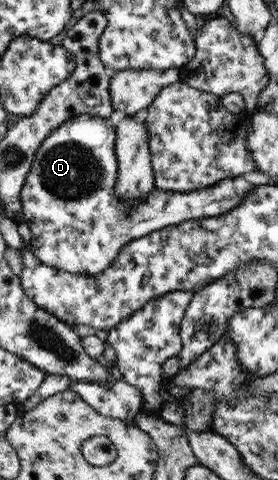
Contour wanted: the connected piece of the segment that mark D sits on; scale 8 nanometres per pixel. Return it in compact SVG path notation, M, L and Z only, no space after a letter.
M77 116L67 119L66 123L60 125L52 134L43 141L42 145L38 148L34 163L30 167L30 173L26 177L26 183L22 187L22 211L18 214L20 218L17 219L18 232L24 241L24 247L28 247L31 253L34 253L39 257L39 261L43 261L48 266L55 266L59 269L67 270L71 273L82 273L90 276L91 274L101 273L104 269L107 269L108 265L117 257L117 254L121 251L121 248L129 241L134 239L145 237L145 235L153 233L158 229L169 227L170 225L178 225L182 221L189 221L191 219L201 219L202 217L215 217L222 213L231 211L236 205L242 203L242 201L250 195L250 193L256 188L256 185L246 181L243 176L228 177L218 181L215 185L209 187L188 191L188 192L166 192L163 190L157 191L153 189L153 195L150 199L139 201L132 208L128 209L128 205L120 200L115 193L116 177L118 176L118 161L115 153L115 140L116 140L116 127L111 124L108 118L101 118L97 116Z

